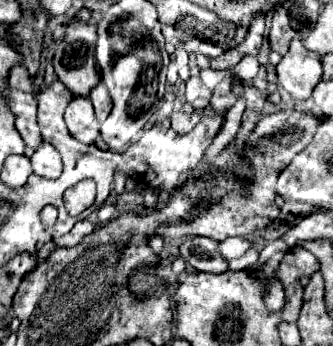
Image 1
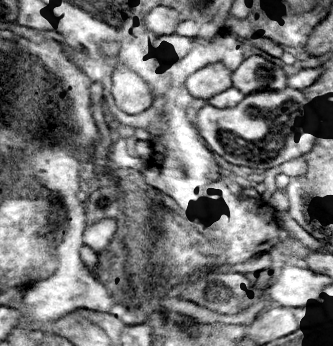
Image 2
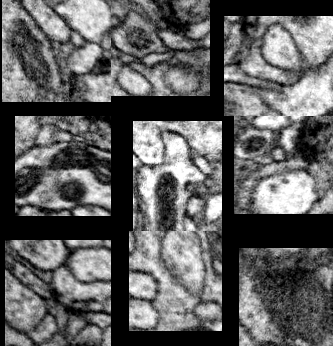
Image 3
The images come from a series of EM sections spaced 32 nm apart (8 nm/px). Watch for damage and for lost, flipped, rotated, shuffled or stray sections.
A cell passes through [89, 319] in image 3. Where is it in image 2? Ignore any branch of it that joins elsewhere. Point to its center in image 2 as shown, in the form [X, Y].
[188, 29]

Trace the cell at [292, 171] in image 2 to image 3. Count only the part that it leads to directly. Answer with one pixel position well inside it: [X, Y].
[44, 138]

